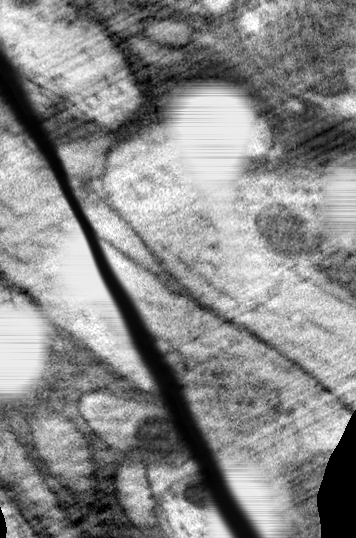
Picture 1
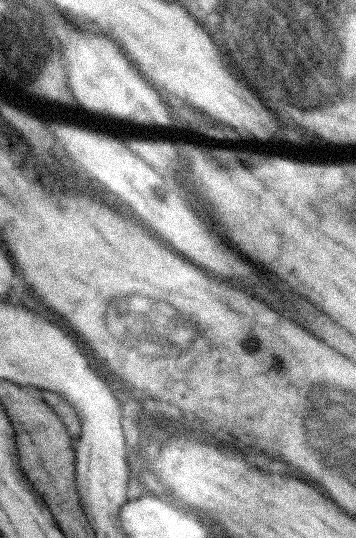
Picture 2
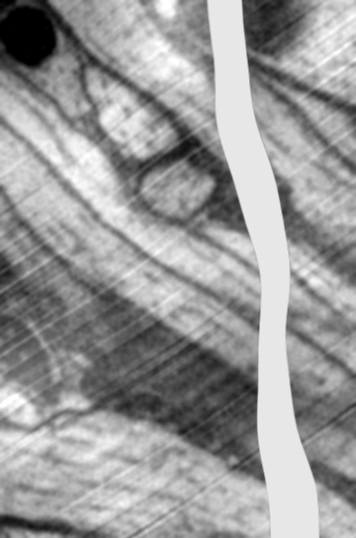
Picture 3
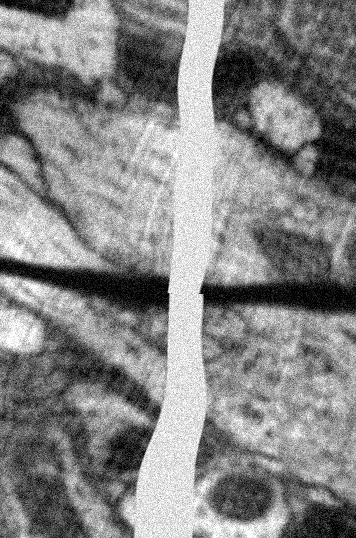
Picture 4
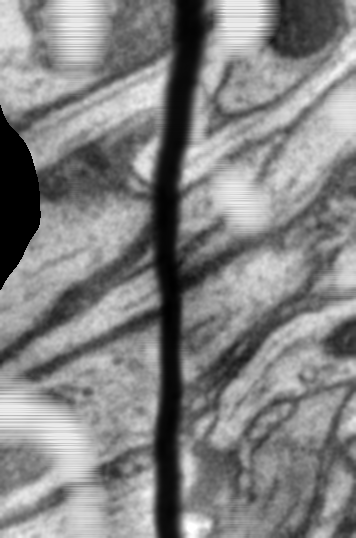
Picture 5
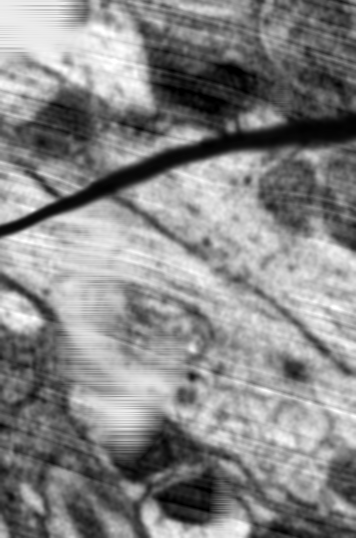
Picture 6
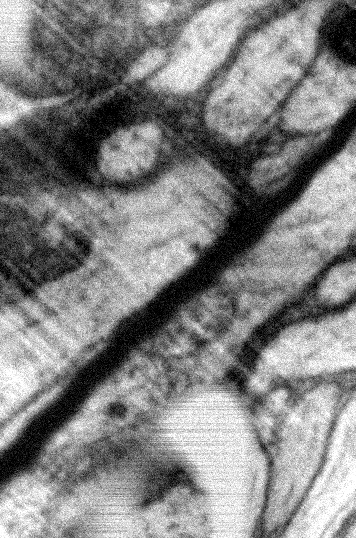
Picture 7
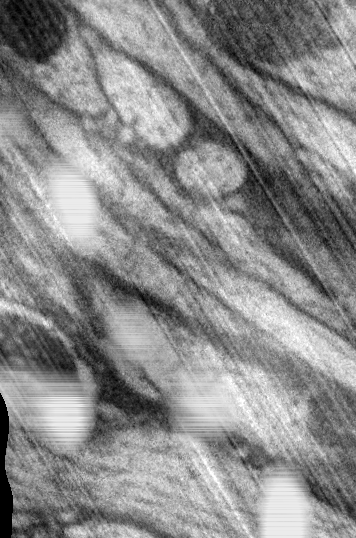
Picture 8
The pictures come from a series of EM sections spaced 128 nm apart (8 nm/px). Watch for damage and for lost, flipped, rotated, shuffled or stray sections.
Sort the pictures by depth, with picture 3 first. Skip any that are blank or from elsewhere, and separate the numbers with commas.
3, 8, 5, 2, 7, 1, 6, 4

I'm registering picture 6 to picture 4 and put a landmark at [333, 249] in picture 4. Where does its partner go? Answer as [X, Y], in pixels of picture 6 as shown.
[321, 173]

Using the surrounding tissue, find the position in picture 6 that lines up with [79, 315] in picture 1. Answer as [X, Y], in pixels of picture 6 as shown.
[59, 298]

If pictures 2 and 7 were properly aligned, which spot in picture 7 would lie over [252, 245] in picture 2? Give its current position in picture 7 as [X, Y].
[129, 287]

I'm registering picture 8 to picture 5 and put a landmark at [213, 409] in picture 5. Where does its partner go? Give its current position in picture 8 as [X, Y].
[112, 411]

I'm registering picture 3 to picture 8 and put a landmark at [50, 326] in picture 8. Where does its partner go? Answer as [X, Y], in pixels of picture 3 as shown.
[28, 329]

